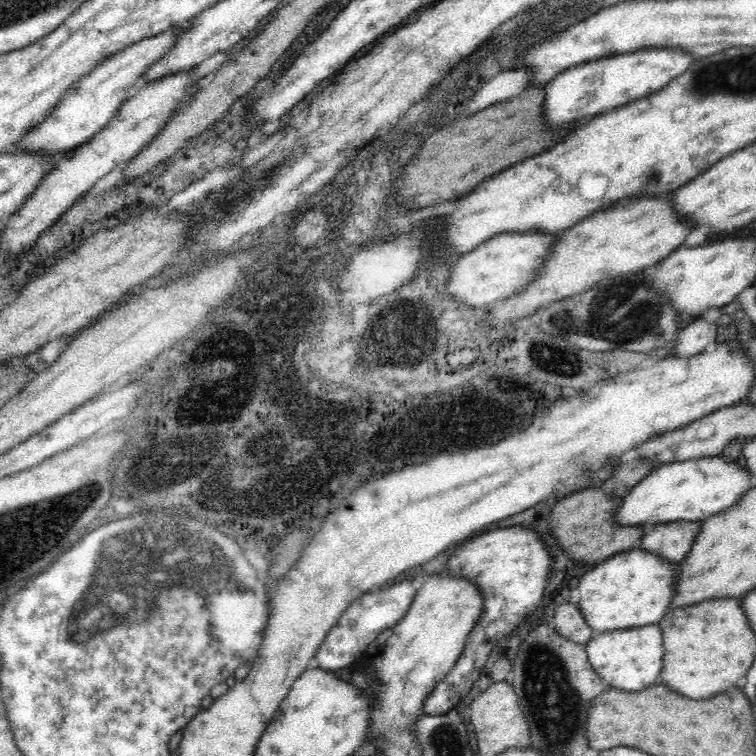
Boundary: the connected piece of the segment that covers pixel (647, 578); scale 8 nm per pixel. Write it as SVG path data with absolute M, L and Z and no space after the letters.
M632 548L616 553L584 572L584 576L576 584L574 599L586 625L594 634L658 624L667 613L673 593L676 592L677 574L677 564L668 563L653 552Z

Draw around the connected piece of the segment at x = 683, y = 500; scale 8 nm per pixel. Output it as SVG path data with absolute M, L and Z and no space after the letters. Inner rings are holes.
M723 454L660 465L622 498L615 511L615 524L632 526L705 521L709 516L734 506L751 489L751 480L751 472L746 466L726 461Z

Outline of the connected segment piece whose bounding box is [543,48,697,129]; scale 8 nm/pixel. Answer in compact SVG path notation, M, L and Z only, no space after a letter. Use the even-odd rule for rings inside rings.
M642 49L634 53L614 54L597 61L582 62L562 71L546 83L543 103L543 124L562 129L579 120L589 120L605 112L659 91L679 74L690 70L697 62L680 49Z

